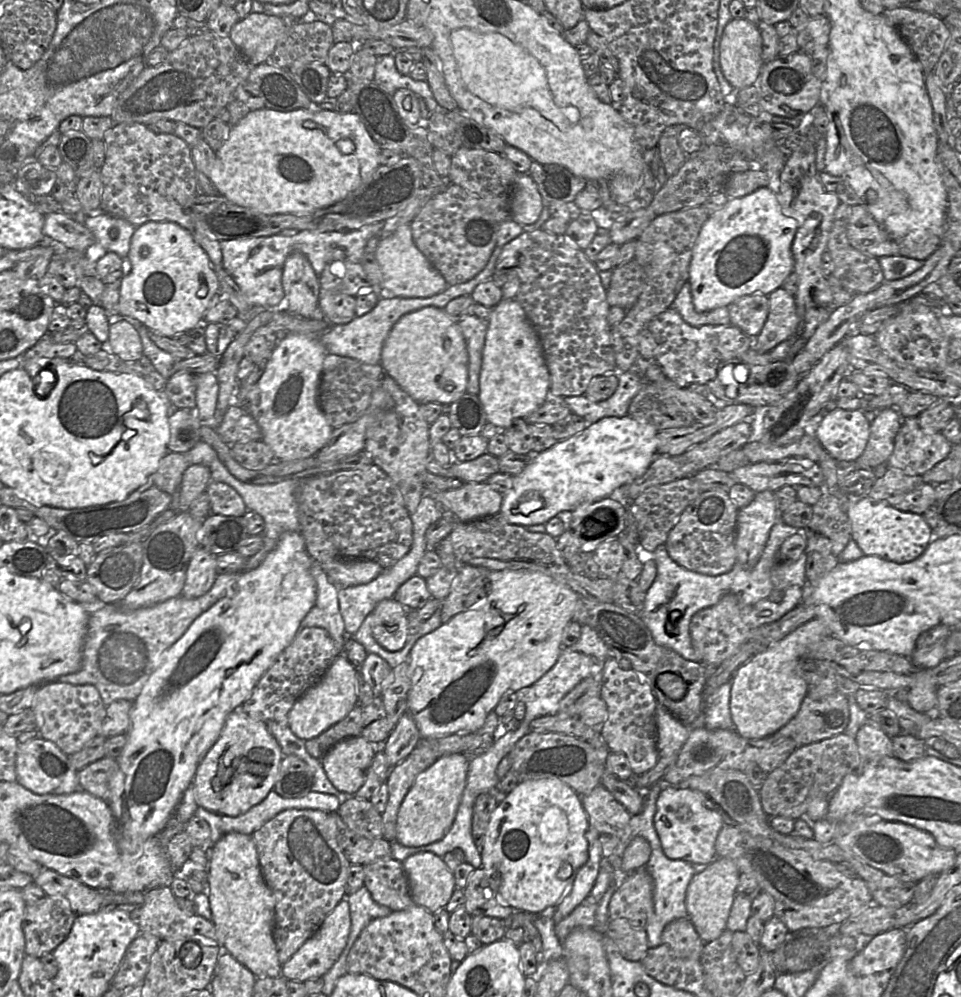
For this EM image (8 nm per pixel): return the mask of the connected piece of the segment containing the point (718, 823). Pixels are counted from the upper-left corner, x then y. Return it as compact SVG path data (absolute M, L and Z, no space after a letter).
M667 786L660 792L656 802L654 827L663 852L669 859L709 865L716 858L715 843L723 826L721 813L706 807L704 797L694 790Z

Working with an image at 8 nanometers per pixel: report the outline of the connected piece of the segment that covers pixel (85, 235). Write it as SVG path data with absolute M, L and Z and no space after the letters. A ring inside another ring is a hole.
M63 212L46 214L43 232L45 236L77 251L85 252L96 243L93 233L84 224L71 219Z

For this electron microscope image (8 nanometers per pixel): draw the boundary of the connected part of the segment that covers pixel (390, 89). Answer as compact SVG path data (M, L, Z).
M393 54L376 57L373 82L384 91L393 94L400 88L407 88L424 98L428 109L434 112L439 106L427 81L418 81L409 75L402 75L395 66Z

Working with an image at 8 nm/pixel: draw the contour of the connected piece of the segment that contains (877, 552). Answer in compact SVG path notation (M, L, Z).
M862 496L845 501L845 510L851 524L851 539L857 543L864 555L906 563L918 558L932 540L932 529L923 514L898 510L886 501Z

